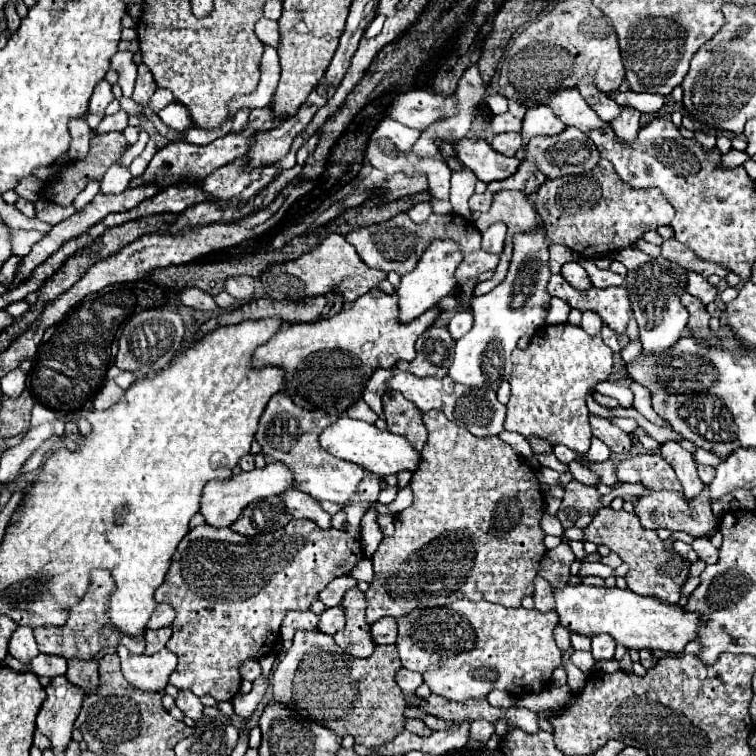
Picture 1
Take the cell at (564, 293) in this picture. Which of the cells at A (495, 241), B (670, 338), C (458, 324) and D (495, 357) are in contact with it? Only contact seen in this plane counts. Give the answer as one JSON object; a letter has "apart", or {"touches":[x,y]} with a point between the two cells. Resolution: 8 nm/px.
{"A":"apart","B":{"touches":[629,300]},"C":"apart","D":{"touches":[547,285]}}

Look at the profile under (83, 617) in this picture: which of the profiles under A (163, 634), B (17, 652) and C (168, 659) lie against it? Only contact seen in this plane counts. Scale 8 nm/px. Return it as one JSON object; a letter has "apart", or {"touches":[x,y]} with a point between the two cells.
{"A":{"touches":[145,643]},"B":{"touches":[35,641]},"C":{"touches":[129,649]}}

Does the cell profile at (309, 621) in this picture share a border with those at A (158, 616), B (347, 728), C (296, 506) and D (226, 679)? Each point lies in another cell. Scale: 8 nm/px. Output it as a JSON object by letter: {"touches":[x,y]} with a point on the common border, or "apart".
{"A":"apart","B":{"touches":[302,629]},"C":"apart","D":{"touches":[285,615]}}

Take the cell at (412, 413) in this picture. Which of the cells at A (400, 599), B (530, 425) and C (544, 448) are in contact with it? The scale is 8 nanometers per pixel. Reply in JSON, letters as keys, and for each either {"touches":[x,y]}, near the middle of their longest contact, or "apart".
{"A":{"touches":[425,428]},"B":"apart","C":"apart"}

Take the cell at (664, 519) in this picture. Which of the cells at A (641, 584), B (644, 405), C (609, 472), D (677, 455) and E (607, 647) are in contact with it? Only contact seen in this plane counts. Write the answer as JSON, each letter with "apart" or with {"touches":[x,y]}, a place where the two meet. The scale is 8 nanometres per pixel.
{"A":{"touches":[641,523]},"B":"apart","C":"apart","D":{"touches":[694,496]},"E":"apart"}

